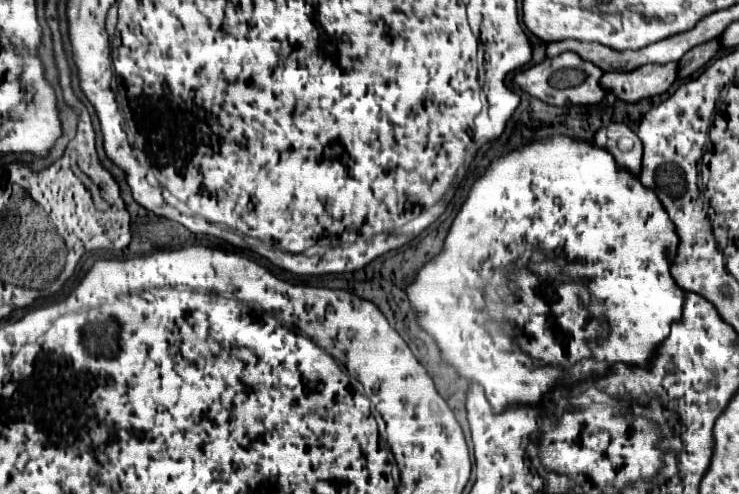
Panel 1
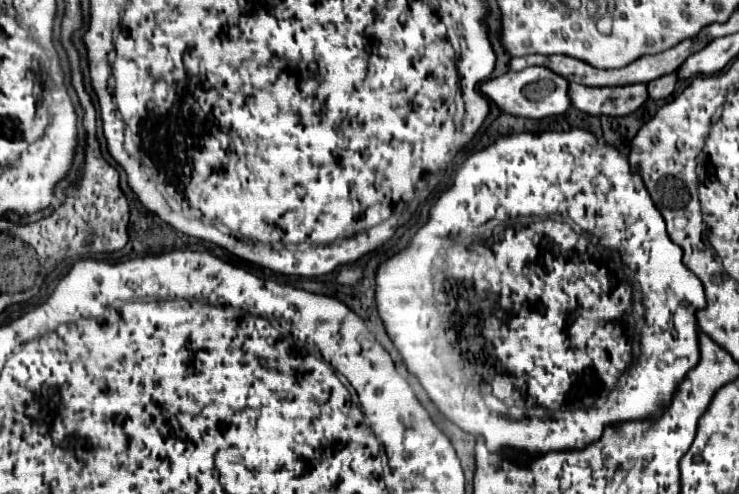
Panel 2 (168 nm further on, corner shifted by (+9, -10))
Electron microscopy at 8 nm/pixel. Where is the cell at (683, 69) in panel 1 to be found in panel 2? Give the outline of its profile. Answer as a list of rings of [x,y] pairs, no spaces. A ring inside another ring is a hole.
[[[673,71],[671,75],[663,75],[659,79],[653,79],[647,89],[649,89],[649,97],[653,99],[665,99],[669,97],[677,87],[677,71]]]

